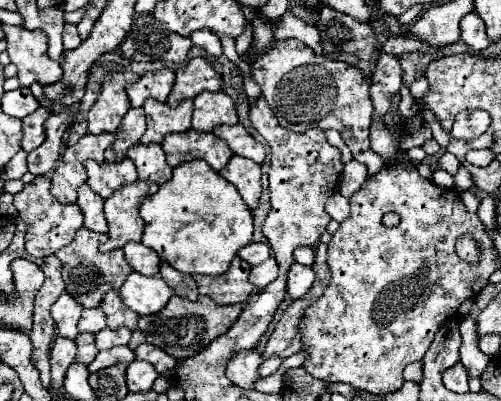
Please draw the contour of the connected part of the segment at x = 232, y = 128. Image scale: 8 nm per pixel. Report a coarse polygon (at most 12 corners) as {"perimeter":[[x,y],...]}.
{"perimeter":[[240,123],[220,125],[212,133],[236,155],[264,163],[264,145]]}

